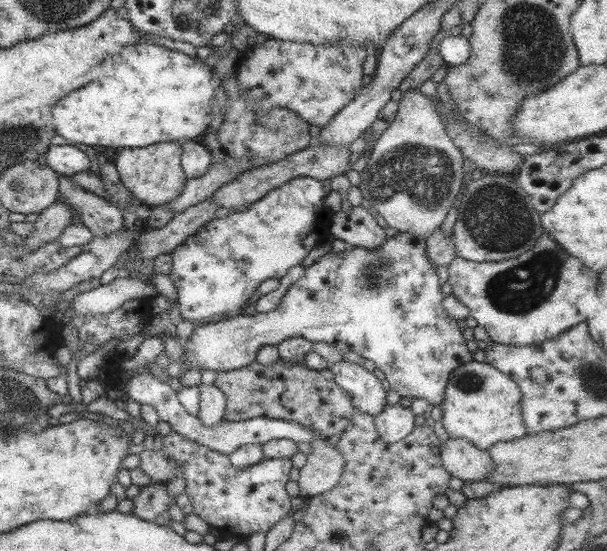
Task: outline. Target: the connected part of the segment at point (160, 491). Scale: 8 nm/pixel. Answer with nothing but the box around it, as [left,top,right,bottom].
[131,485,175,527]

